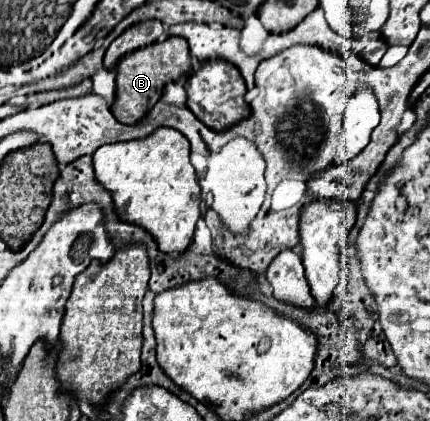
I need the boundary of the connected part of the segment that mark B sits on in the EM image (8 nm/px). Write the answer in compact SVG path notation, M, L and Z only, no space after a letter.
M168 36L164 42L154 42L122 56L116 64L116 98L110 106L116 120L124 124L134 124L146 114L146 108L162 96L162 88L170 80L178 80L192 70L188 44L180 36Z

